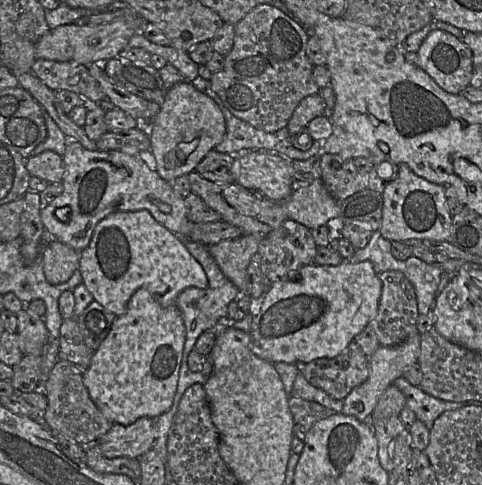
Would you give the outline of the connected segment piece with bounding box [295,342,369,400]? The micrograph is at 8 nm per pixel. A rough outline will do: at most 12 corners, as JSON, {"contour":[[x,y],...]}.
{"contour":[[354,342],[334,358],[295,365],[311,385],[340,400],[369,376]]}

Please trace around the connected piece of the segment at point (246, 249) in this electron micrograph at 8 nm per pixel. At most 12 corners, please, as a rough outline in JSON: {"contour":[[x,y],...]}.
{"contour":[[264,237],[208,246],[222,273],[247,294],[247,268]]}

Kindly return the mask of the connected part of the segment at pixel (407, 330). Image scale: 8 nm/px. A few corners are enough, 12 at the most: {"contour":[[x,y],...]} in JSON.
{"contour":[[400,271],[378,274],[378,311],[368,324],[382,346],[418,333],[414,286]]}

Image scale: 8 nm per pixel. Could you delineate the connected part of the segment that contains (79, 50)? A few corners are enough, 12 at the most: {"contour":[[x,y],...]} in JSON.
{"contour":[[123,19],[47,32],[36,58],[88,66],[118,57],[136,31]]}

